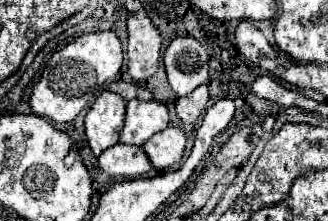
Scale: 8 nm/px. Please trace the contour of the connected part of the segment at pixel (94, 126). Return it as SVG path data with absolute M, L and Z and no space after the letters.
M103 92L85 116L85 136L95 156L119 142L125 116L125 100L113 92Z

